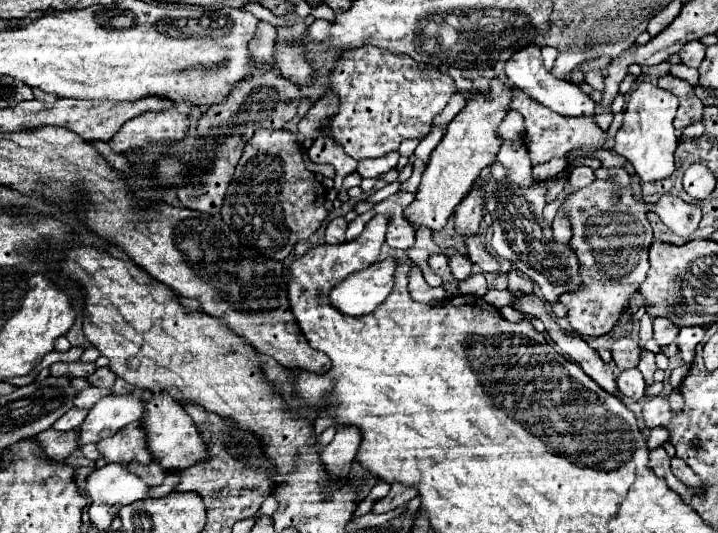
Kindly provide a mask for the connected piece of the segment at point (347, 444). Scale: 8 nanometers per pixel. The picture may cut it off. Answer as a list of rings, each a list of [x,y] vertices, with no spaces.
[[[339,426],[331,444],[321,450],[321,460],[329,474],[347,476],[361,444],[361,432],[355,426]]]

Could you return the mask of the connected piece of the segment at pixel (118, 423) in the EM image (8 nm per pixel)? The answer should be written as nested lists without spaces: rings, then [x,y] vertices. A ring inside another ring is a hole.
[[[105,396],[105,398],[101,398],[89,410],[87,420],[81,424],[81,444],[99,442],[105,436],[113,436],[113,432],[119,432],[127,424],[139,420],[143,416],[143,412],[145,412],[145,402],[141,398],[135,398],[135,396]]]

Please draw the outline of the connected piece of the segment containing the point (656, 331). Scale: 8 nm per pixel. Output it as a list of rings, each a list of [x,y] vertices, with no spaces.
[[[665,318],[653,320],[653,338],[657,340],[659,346],[671,344],[677,334],[679,334],[679,326],[673,326],[671,320],[665,320]]]

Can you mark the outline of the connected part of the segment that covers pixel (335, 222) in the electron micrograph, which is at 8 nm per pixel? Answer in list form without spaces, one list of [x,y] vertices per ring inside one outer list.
[[[343,216],[333,218],[333,220],[329,222],[327,230],[325,230],[325,240],[327,240],[327,244],[341,244],[341,242],[345,242],[347,226],[349,226],[349,222],[347,222]]]

